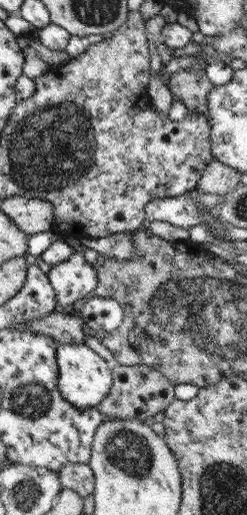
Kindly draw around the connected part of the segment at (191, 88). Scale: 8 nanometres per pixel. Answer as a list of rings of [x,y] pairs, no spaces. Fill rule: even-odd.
[[[180,70],[170,75],[168,79],[167,88],[172,100],[181,100],[190,113],[198,111],[206,115],[206,121],[210,124],[211,117],[206,106],[206,95],[214,85],[207,80],[204,70]]]

